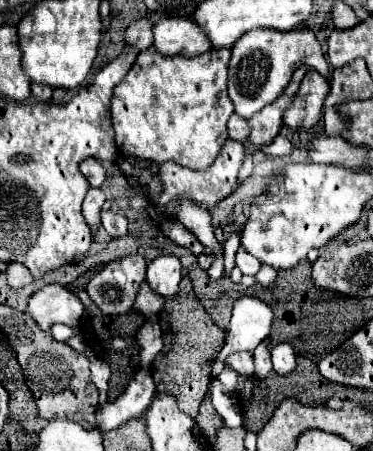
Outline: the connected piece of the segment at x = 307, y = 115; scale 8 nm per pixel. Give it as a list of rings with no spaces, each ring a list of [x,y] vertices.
[[[310,69],[304,75],[304,81],[292,101],[292,105],[284,111],[284,125],[290,129],[312,129],[320,121],[322,103],[330,93],[330,83],[326,77]]]

